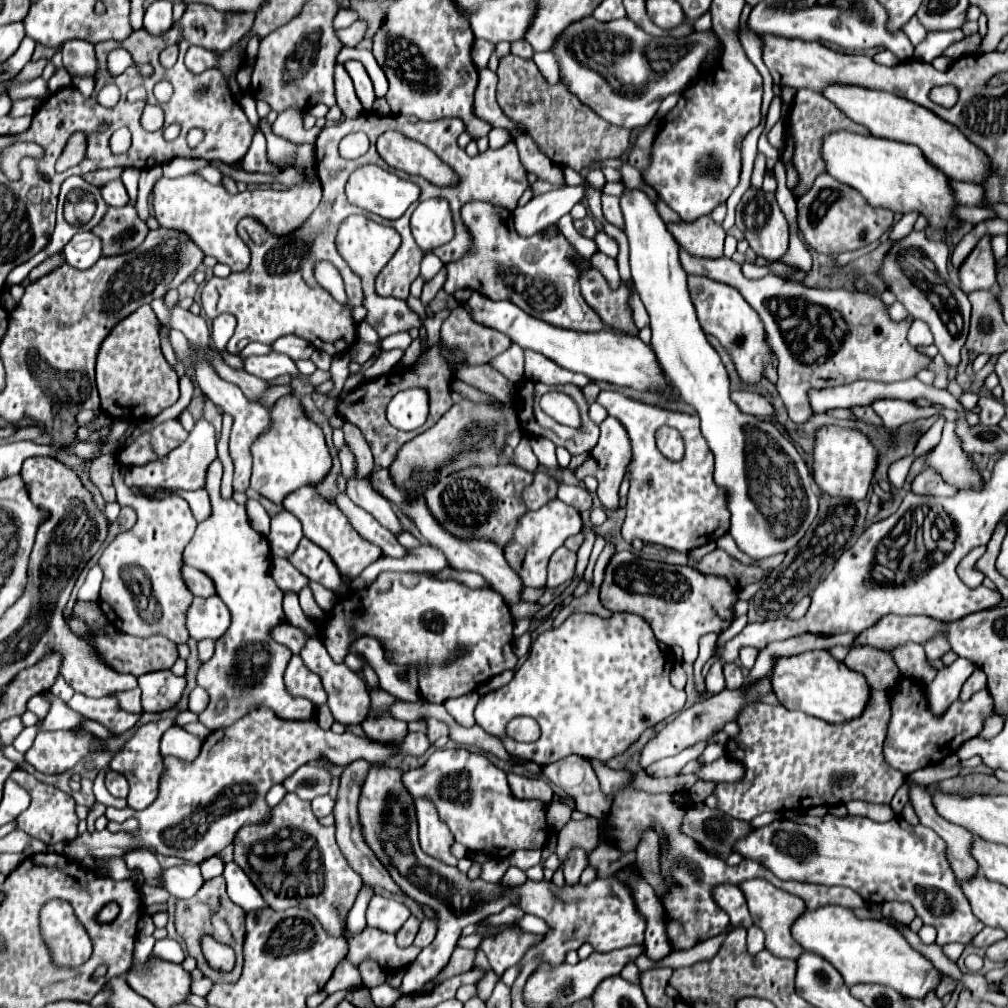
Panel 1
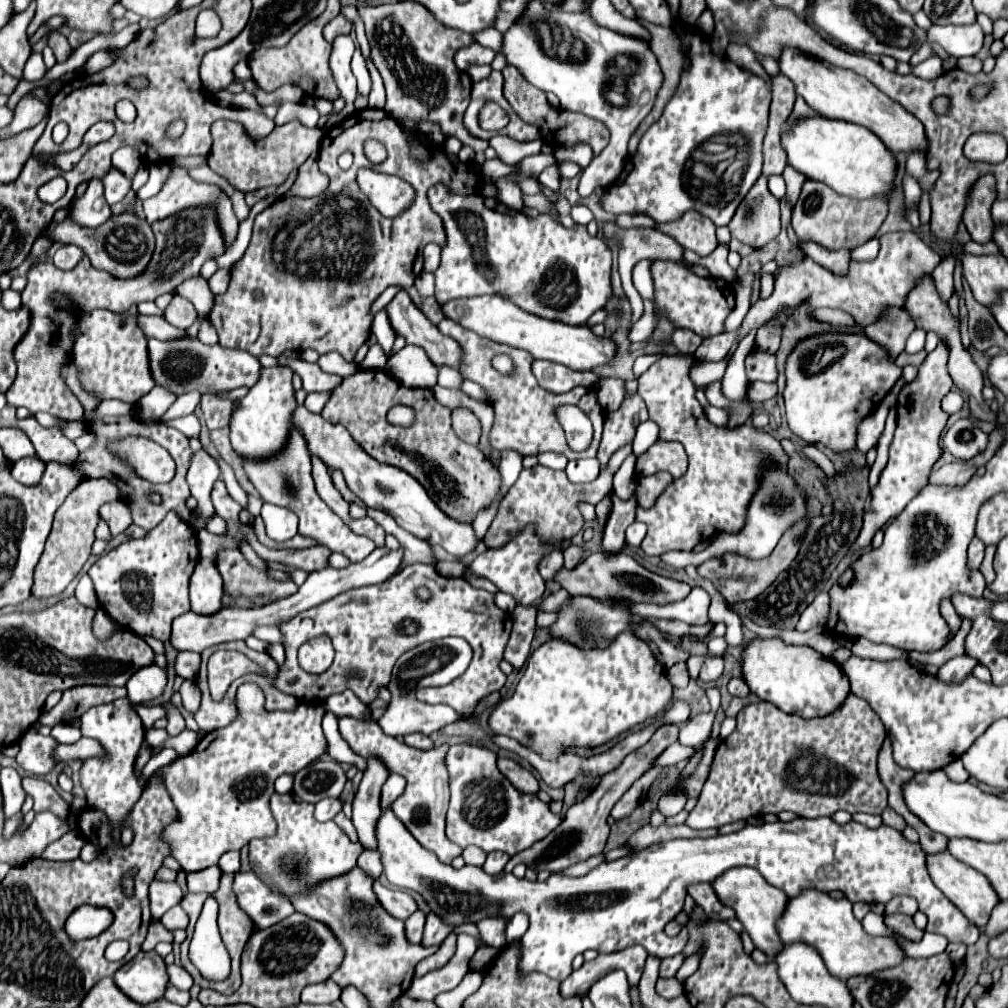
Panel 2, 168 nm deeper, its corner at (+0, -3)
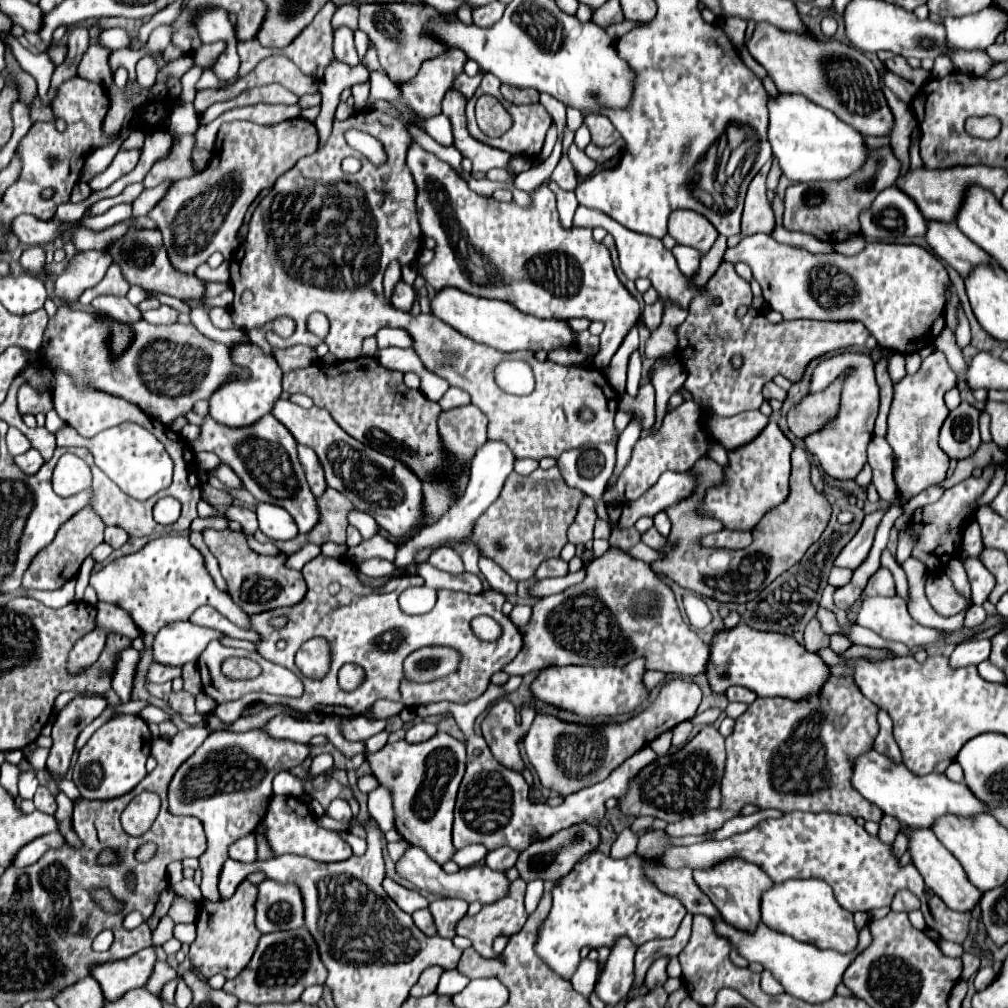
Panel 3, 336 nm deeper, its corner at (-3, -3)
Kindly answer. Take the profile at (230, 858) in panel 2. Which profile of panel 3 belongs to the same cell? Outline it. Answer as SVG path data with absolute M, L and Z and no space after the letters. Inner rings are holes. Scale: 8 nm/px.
M247 835L247 837L241 837L239 841L235 841L229 847L229 857L235 859L235 861L241 861L241 863L253 863L257 859L257 855L255 855L255 835Z

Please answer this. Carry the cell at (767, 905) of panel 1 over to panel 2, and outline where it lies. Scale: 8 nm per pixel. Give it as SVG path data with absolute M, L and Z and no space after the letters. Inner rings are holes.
M734 867L730 871L724 871L722 875L716 877L716 881L712 881L712 889L724 905L734 909L736 919L744 925L744 929L750 935L756 949L770 955L770 953L776 953L778 947L782 947L782 941L780 941L778 933L774 931L774 921L778 919L778 913L786 907L786 901L788 901L786 893L782 893L780 889L770 885L752 867ZM732 895L734 895L734 901L732 901Z

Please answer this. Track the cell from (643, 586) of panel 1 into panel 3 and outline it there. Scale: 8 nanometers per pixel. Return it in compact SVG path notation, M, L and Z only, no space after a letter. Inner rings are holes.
M549 559L549 561L545 561L545 563L537 569L537 573L535 573L537 579L565 577L565 575L567 575L567 563L565 563L563 559Z

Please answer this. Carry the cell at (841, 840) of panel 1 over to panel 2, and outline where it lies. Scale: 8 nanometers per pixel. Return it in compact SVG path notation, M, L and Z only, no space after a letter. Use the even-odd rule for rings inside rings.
M386 811L378 819L378 851L382 853L382 863L384 863L384 873L388 881L396 887L402 889L412 889L420 893L430 909L438 913L444 921L450 921L450 925L458 927L462 923L476 923L484 917L492 915L514 915L518 911L528 913L530 917L530 927L526 935L522 937L522 969L524 971L540 971L546 973L552 979L564 981L572 973L572 959L578 953L584 953L586 949L596 949L598 953L612 953L626 949L630 945L642 945L648 955L666 959L676 953L680 953L686 945L688 930L685 926L678 934L678 937L668 937L664 933L666 923L670 923L684 905L684 889L686 885L692 883L702 883L702 881L714 881L720 873L732 867L754 867L762 873L762 877L782 889L788 897L798 895L802 889L818 889L818 891L842 891L844 897L852 903L888 903L896 895L910 895L918 901L920 911L928 917L928 929L930 933L944 935L948 941L954 943L964 943L972 945L976 943L980 931L974 923L970 923L964 913L954 907L944 893L930 881L930 875L926 873L926 853L922 853L918 843L908 843L900 831L892 827L878 827L870 829L866 825L860 825L856 821L850 821L846 825L834 823L830 817L816 817L816 819L806 819L806 817L796 817L790 823L774 821L774 823L760 823L760 825L750 825L744 827L736 833L728 835L718 835L718 837L708 837L708 839L674 839L674 841L664 841L650 845L638 853L632 853L628 857L616 859L616 861L606 861L594 867L588 875L584 877L566 877L562 873L550 875L546 881L528 881L528 879L518 879L512 873L498 873L498 875L488 875L482 867L474 865L464 865L462 869L454 869L452 865L444 865L424 849L412 833L408 833L394 817L392 811ZM444 889L452 891L456 899L452 903L444 903ZM460 895L470 897L470 905L460 907Z

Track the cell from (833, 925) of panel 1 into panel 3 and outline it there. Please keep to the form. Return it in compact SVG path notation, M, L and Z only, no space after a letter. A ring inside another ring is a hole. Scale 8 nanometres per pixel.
M791 879L773 885L761 897L761 917L769 929L785 933L797 941L817 945L819 949L851 953L853 949L857 949L859 943L859 931L853 923L853 913L845 913L845 909L837 905L833 889L821 879L803 879L803 881Z

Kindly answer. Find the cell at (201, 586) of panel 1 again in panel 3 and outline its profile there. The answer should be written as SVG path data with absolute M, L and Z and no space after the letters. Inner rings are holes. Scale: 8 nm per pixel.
M203 605L201 609L197 609L191 615L191 623L201 625L201 627L211 627L217 629L221 633L225 633L227 637L235 637L235 639L247 639L247 631L241 631L237 625L233 625L229 619L221 617L221 613L217 613L217 609Z

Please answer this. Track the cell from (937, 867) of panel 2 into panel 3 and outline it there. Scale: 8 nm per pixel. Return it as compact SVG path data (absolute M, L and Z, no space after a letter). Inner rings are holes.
M903 827L901 831L905 831L909 835L909 849L911 849L911 859L913 859L913 865L919 869L919 873L923 875L925 883L929 889L933 889L949 909L953 911L961 911L961 913L969 913L973 911L983 893L973 887L973 883L965 877L965 869L961 869L961 863L949 853L943 849L941 841L937 841L937 837L933 837L933 833L929 833L929 829L911 829L911 827Z

